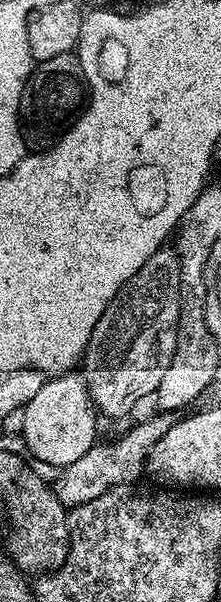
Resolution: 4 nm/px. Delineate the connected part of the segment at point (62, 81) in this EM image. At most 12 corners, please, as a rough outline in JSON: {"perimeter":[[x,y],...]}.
{"perimeter":[[75,52],[38,61],[23,87],[26,147],[52,148],[88,103]]}

